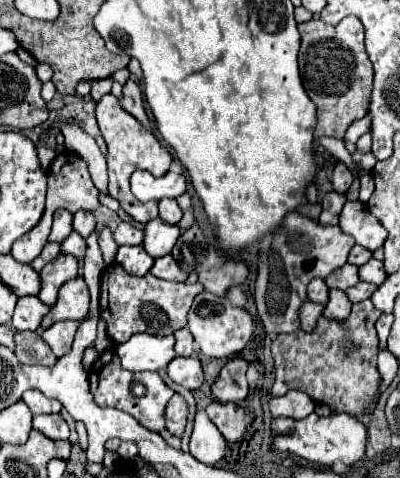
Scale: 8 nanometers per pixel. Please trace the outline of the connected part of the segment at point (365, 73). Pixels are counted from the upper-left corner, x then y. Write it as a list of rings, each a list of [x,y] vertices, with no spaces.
[[[348,16],[336,26],[330,26],[322,20],[308,20],[308,22],[298,24],[298,32],[300,32],[300,40],[302,40],[302,46],[298,52],[300,76],[302,76],[302,84],[304,84],[306,94],[316,104],[314,140],[318,140],[322,136],[334,136],[334,138],[342,140],[348,126],[354,120],[364,118],[368,112],[368,106],[370,106],[374,72],[372,72],[372,62],[368,60],[366,50],[364,50],[364,28],[356,16]]]

